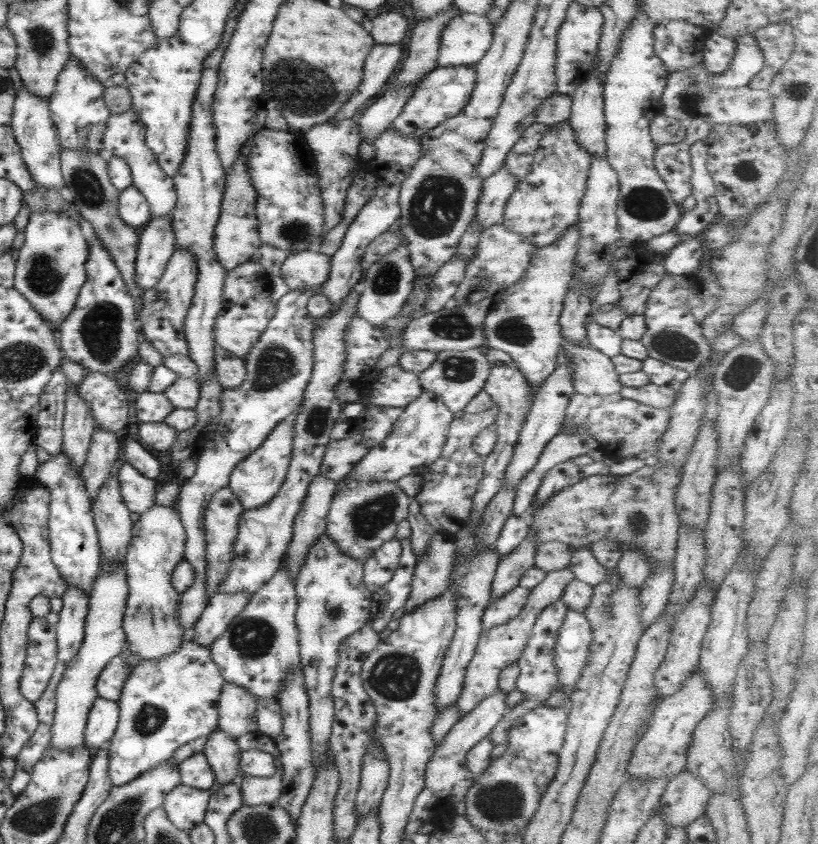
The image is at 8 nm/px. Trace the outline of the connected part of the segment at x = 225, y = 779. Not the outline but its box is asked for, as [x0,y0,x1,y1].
[202,728,240,785]

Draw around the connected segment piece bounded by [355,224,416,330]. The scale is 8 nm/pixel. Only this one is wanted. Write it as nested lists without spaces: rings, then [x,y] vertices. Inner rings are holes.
[[[392,224],[386,231],[395,233],[400,238],[400,244],[391,252],[384,254],[377,262],[369,266],[369,268],[364,269],[361,282],[357,282],[355,286],[355,290],[359,293],[357,305],[355,305],[357,317],[367,321],[369,325],[377,327],[379,330],[383,330],[383,324],[401,311],[405,300],[412,292],[412,286],[416,276],[414,268],[410,263],[406,240],[400,234],[400,228],[396,224]]]

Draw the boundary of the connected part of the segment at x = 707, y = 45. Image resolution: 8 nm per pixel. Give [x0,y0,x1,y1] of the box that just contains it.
[701,31,735,74]

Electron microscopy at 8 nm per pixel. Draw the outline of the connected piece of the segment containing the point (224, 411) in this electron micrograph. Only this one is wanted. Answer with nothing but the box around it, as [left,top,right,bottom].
[175,289,315,632]

